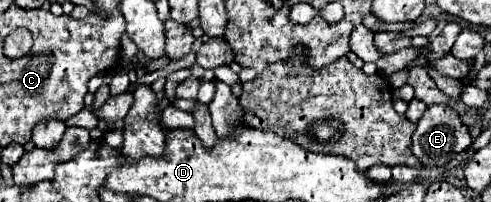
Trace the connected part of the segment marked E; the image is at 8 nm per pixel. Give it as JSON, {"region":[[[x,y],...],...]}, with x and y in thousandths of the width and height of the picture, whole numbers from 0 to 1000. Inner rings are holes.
{"region":[[[910,520],[870,530],[862,579],[849,599],[841,658],[841,767],[857,797],[862,827],[906,827],[931,757],[947,748],[959,718],[955,639],[931,589],[931,559]]]}

